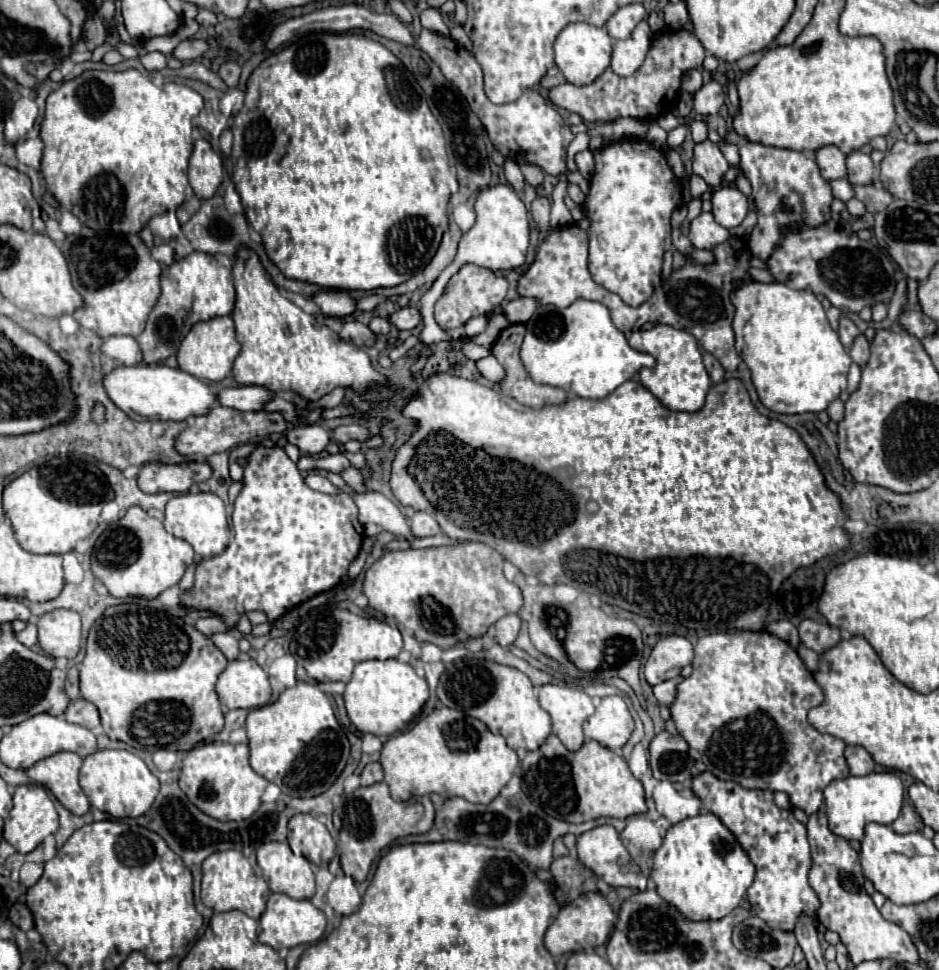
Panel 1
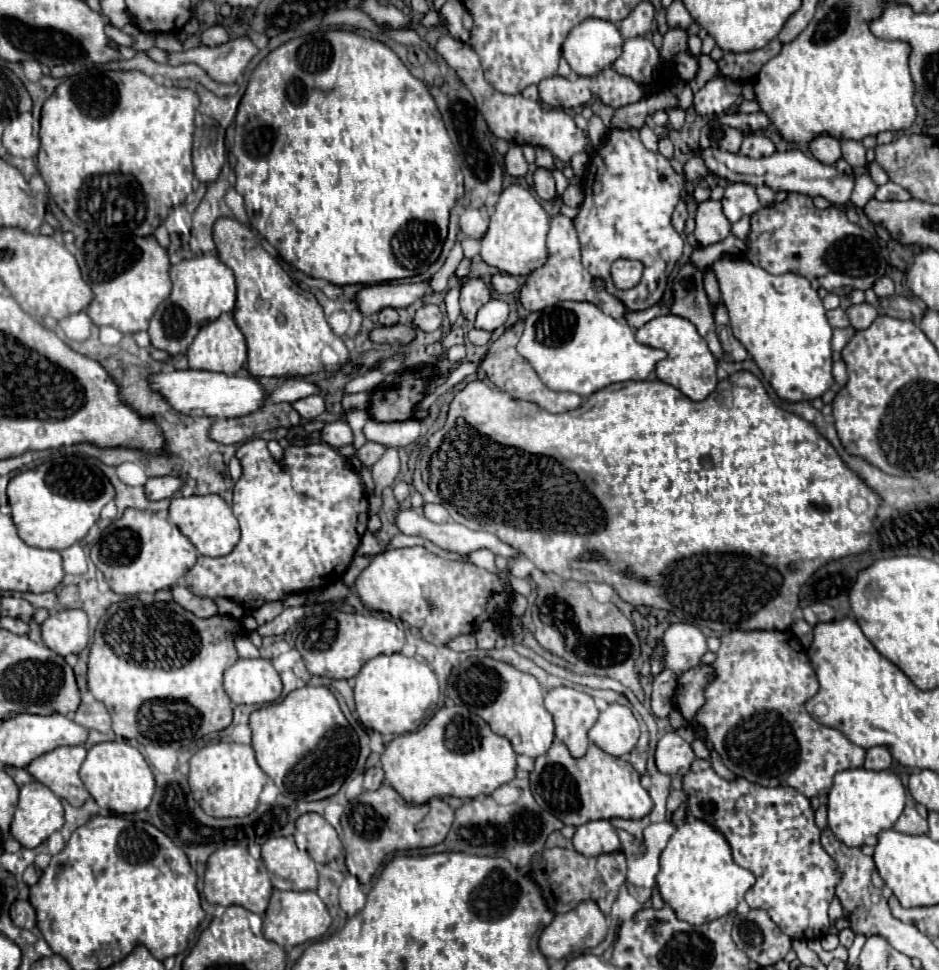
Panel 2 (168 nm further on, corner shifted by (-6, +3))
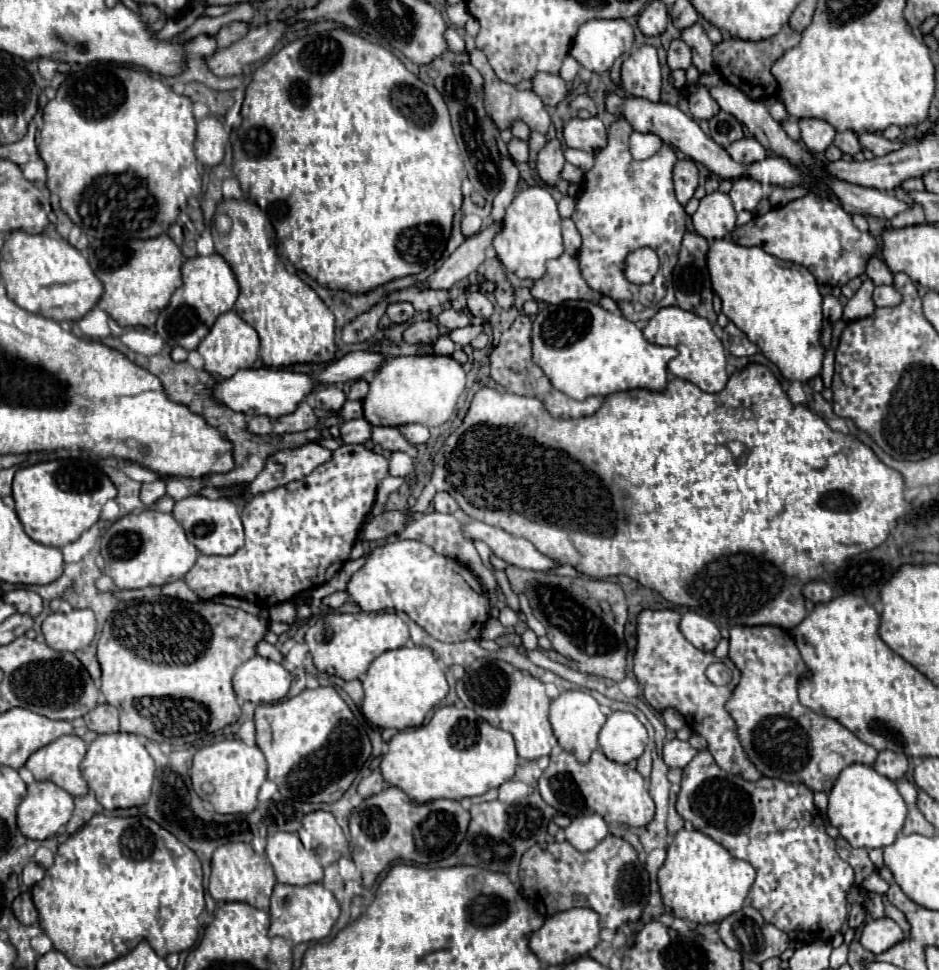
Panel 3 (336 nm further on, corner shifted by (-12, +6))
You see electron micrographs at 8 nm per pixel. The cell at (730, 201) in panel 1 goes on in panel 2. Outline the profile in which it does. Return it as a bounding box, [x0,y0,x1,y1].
[723,183,759,223]

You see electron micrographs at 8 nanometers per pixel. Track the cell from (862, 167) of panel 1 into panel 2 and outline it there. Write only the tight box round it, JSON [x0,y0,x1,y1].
[841,139,865,167]

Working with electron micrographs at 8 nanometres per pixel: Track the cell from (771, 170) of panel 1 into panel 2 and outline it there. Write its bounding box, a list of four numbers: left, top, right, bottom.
[739,133,775,157]

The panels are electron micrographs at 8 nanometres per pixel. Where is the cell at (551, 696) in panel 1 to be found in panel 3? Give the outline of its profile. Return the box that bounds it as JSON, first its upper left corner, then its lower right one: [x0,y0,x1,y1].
[549,690,605,762]

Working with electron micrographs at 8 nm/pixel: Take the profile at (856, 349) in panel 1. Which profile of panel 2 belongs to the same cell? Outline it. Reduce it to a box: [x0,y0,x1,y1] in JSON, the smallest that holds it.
[847,303,877,329]

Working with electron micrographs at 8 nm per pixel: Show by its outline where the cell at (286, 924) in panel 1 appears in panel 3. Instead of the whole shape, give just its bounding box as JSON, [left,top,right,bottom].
[271,884,339,944]

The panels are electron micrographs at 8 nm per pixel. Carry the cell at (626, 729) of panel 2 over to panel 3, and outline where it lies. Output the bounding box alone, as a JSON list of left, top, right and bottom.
[599,712,647,762]

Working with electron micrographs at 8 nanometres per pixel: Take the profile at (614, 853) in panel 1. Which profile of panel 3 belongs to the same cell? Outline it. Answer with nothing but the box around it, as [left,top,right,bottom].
[563,814,609,852]

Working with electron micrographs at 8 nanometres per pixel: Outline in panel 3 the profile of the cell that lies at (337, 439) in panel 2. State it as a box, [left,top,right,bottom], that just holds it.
[341,418,371,444]

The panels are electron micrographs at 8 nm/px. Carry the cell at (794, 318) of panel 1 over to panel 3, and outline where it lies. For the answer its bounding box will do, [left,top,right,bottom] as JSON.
[707,238,825,382]

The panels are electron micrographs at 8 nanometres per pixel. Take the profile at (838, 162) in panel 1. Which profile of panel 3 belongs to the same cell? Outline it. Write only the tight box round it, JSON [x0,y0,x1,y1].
[797,118,837,154]

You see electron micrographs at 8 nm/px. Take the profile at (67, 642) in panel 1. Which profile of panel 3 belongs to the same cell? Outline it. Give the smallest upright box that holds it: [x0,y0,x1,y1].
[43,610,97,652]

